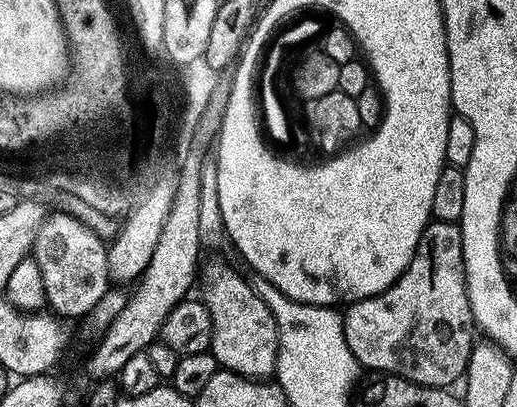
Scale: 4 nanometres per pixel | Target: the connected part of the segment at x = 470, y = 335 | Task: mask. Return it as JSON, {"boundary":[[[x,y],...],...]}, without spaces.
{"boundary":[[[446,227],[442,231],[446,240],[423,238],[414,251],[412,261],[388,290],[367,299],[349,304],[342,315],[344,337],[356,361],[370,373],[399,375],[420,385],[453,388],[454,382],[466,374],[468,357],[476,342],[476,324],[466,292],[466,272],[462,266],[462,244],[455,238],[456,231]]]}

